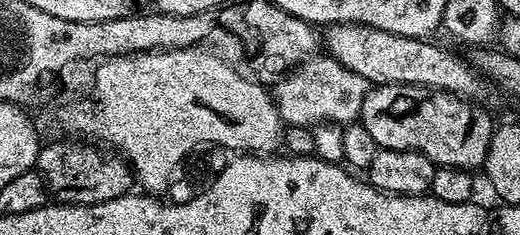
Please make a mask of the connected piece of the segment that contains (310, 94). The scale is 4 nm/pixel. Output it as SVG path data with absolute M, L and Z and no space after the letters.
M316 56L284 74L273 86L275 106L287 126L314 128L322 122L350 124L360 121L359 113L369 84L357 72L349 72L336 58Z

